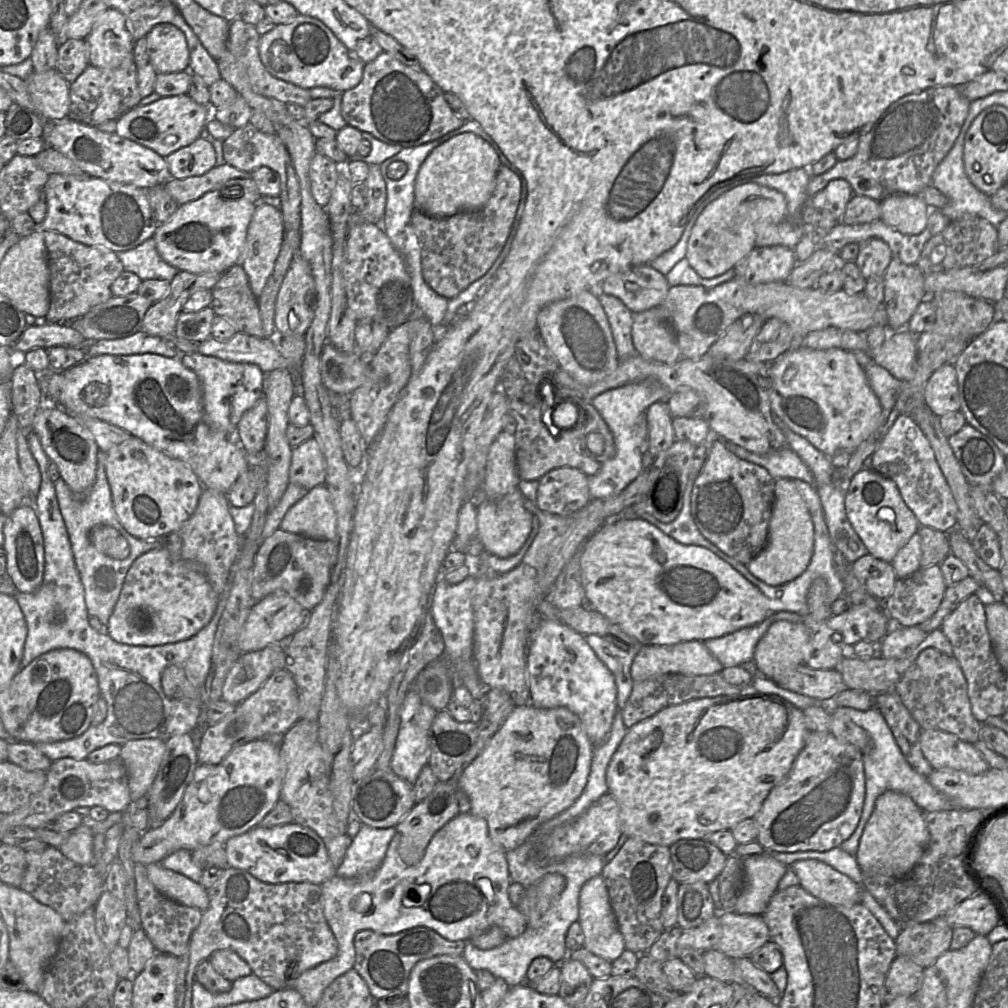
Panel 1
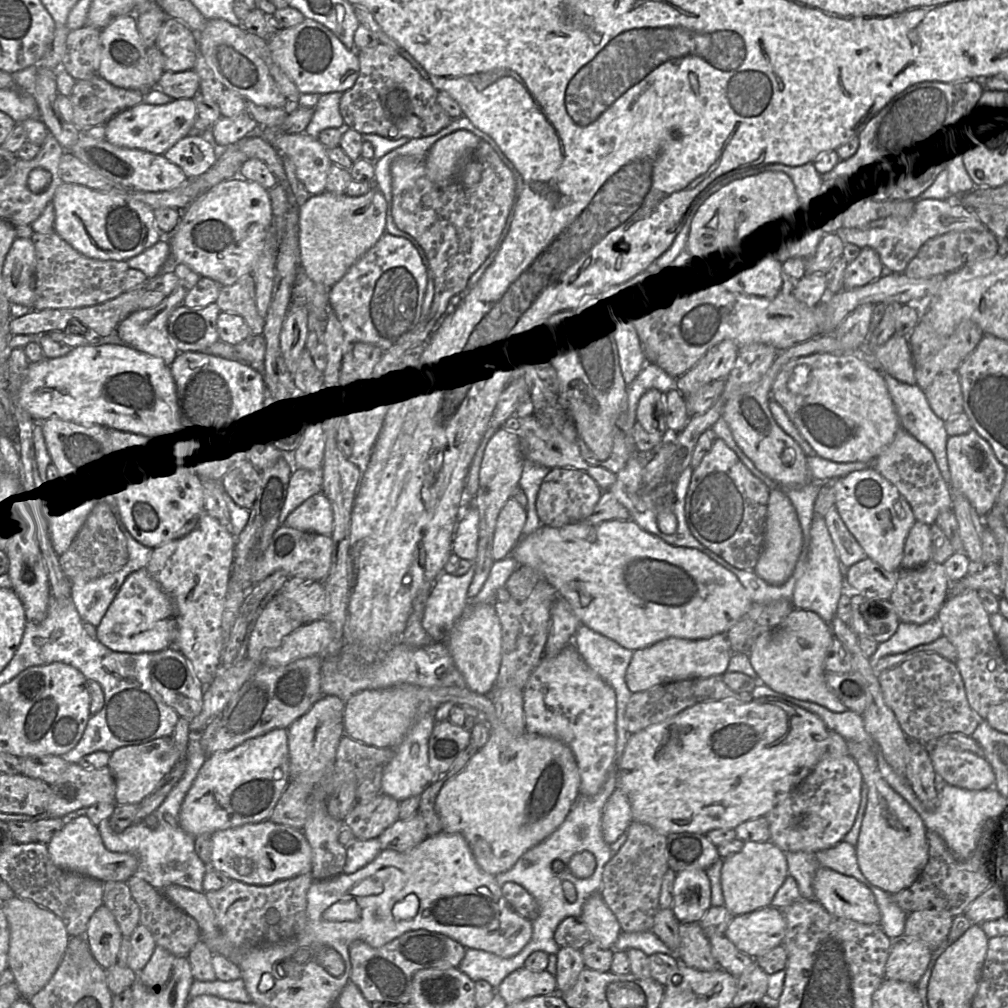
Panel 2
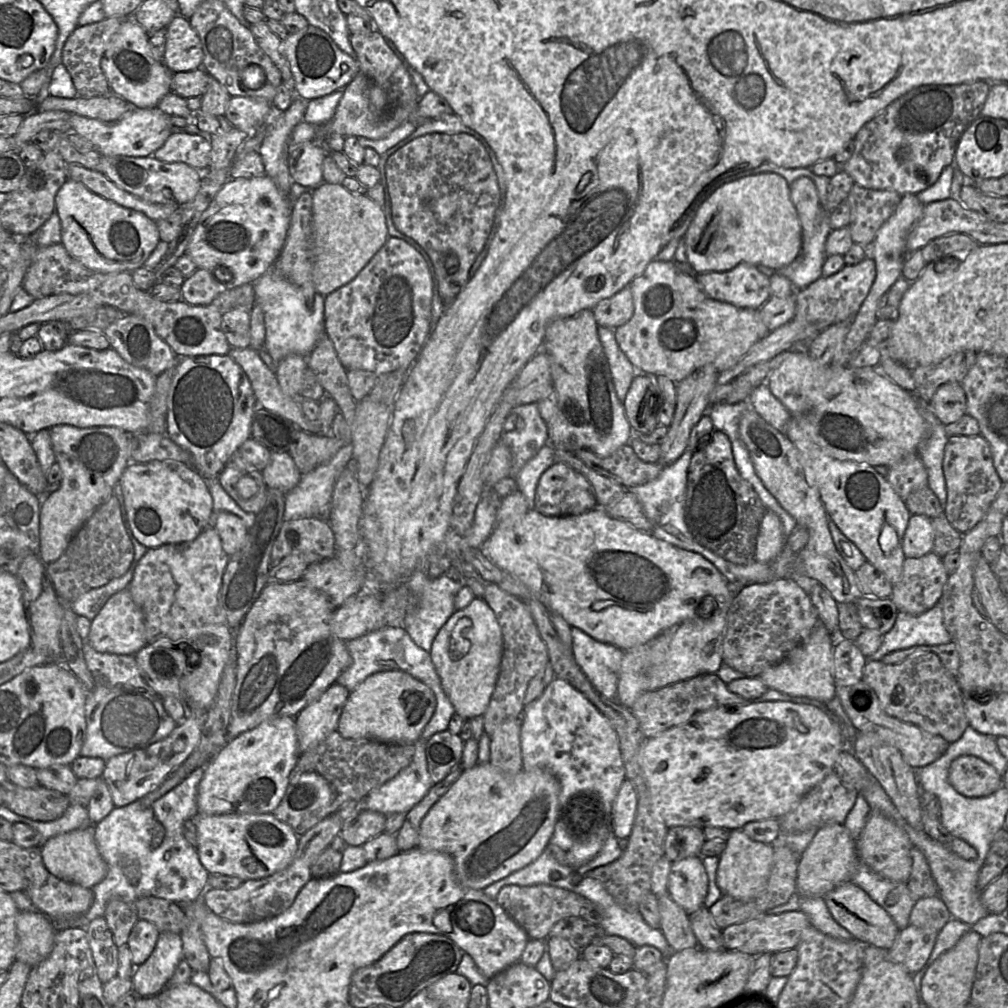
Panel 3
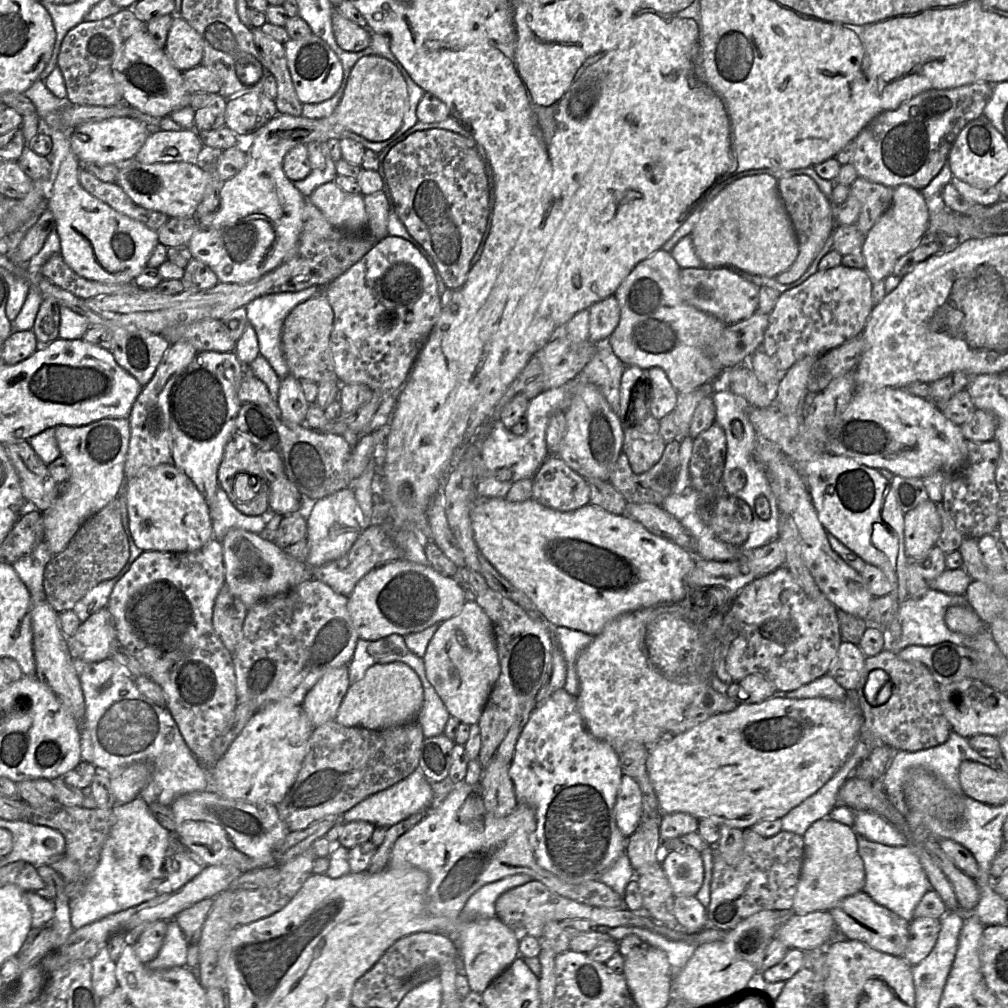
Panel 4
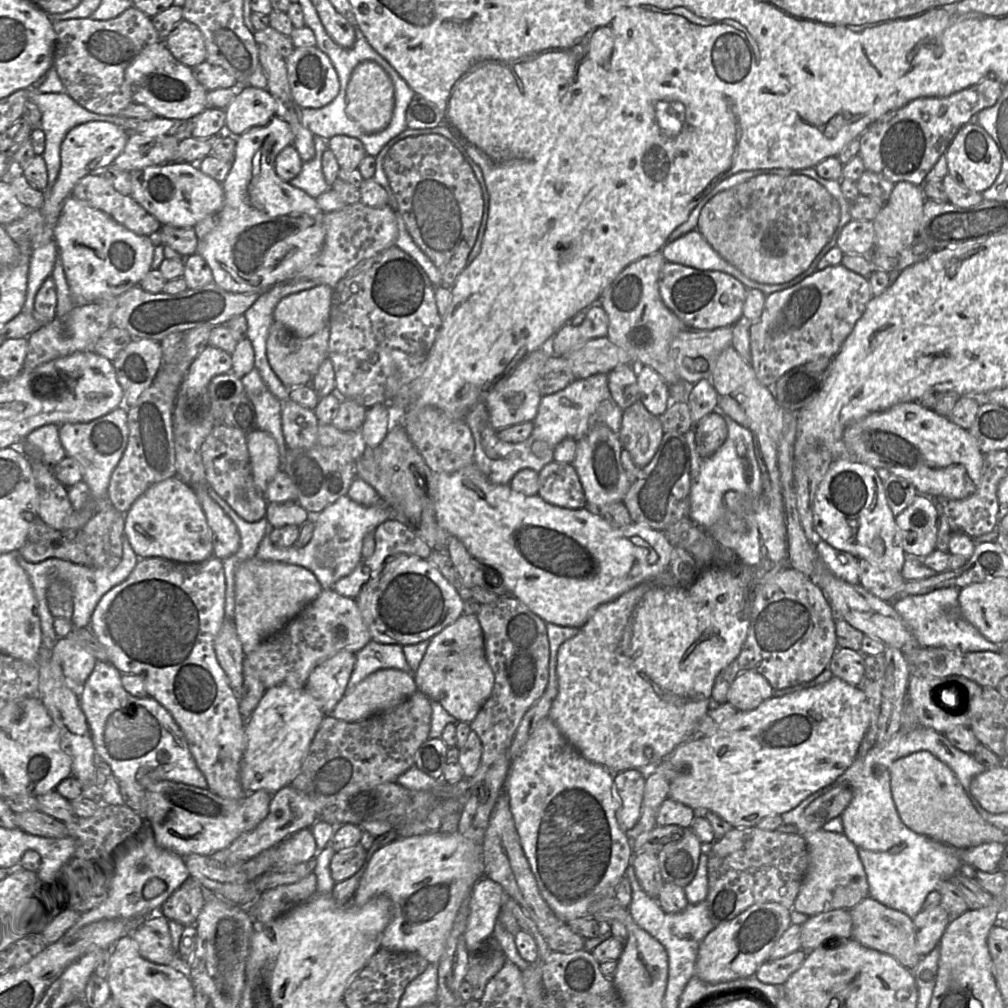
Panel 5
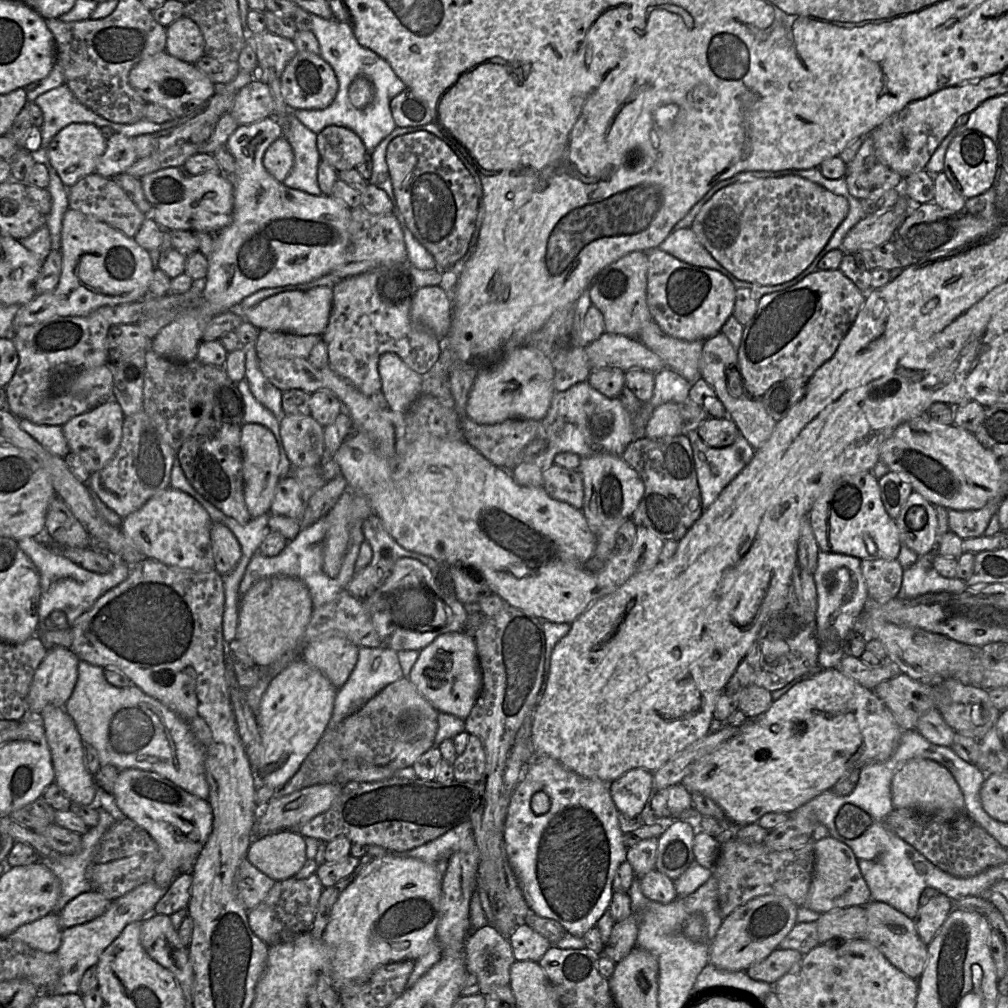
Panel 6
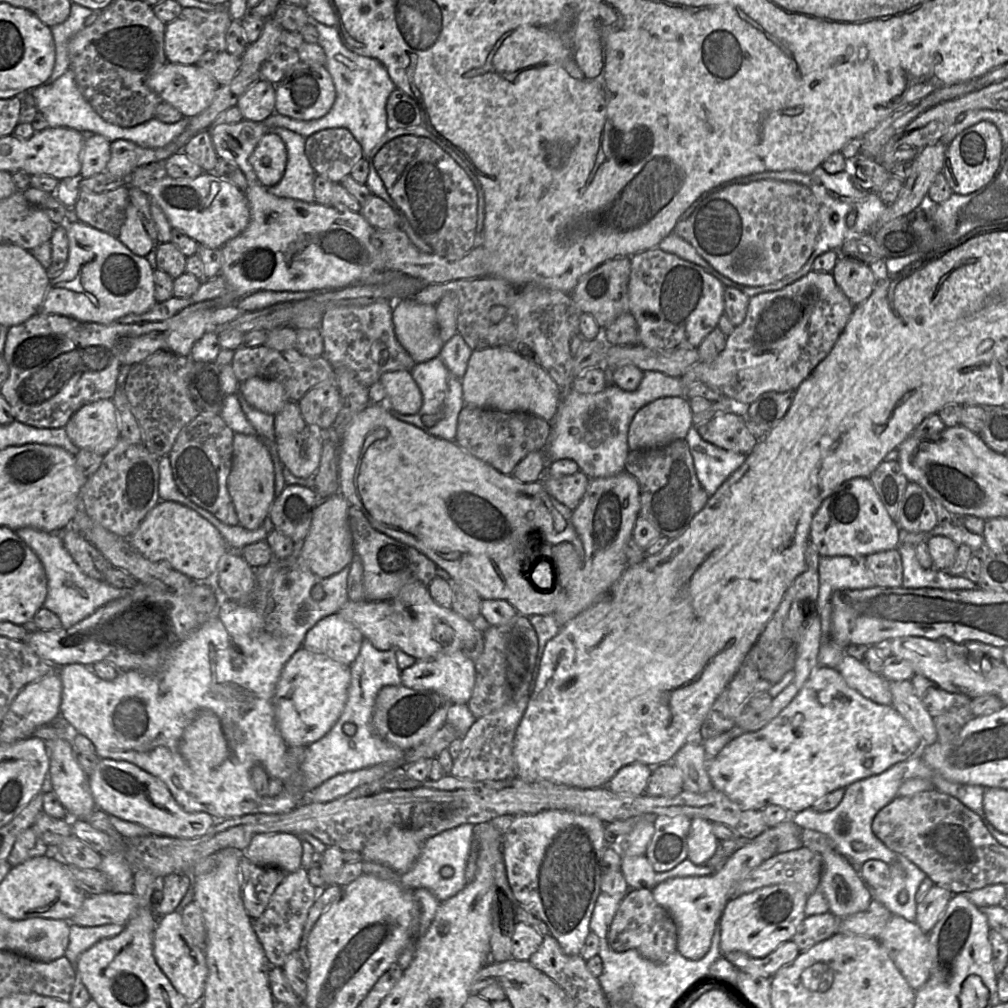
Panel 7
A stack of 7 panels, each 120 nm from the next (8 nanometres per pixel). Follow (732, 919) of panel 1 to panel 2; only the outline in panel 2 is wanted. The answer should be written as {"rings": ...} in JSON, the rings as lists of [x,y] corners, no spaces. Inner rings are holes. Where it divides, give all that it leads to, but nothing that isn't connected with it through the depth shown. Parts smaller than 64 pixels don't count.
{"rings":[[[768,906],[734,916],[725,936],[740,951],[757,957],[781,945],[785,933],[786,920],[783,910]]]}

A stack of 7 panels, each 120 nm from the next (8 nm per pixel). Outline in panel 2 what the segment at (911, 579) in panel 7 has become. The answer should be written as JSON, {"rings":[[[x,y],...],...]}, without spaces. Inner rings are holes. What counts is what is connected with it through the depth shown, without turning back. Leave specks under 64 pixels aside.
{"rings":[[[936,616],[924,624],[900,622],[894,635],[878,644],[876,652],[870,657],[870,665],[875,665],[880,658],[904,653],[916,646],[929,644],[942,636],[942,625]]]}

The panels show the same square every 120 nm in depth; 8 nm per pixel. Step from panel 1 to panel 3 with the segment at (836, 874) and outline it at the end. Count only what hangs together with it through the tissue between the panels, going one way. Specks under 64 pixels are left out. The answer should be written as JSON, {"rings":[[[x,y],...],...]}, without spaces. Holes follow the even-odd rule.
{"rings":[[[846,881],[839,884],[829,891],[824,896],[824,899],[834,919],[848,930],[855,939],[885,950],[889,950],[893,946],[900,929],[887,911],[872,900],[870,896],[853,881]]]}

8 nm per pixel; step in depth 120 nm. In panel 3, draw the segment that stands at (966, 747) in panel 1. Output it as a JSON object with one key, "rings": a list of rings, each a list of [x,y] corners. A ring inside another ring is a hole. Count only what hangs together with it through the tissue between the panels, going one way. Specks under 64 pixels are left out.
{"rings":[[[963,755],[950,765],[948,780],[960,794],[979,798],[986,797],[1003,787],[1003,777],[984,760]]]}

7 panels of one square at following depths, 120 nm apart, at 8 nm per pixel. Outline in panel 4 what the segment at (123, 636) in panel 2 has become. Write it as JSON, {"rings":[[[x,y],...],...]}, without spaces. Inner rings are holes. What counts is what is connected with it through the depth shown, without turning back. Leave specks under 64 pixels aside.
{"rings":[[[107,607],[90,616],[78,628],[77,632],[68,637],[68,646],[72,657],[86,663],[98,662],[111,658],[116,647],[119,647],[115,623]]]}

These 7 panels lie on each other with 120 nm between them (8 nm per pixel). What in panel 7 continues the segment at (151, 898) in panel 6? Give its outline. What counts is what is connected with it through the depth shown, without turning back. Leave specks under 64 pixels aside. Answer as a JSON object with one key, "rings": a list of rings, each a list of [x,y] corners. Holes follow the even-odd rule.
{"rings":[[[69,923],[69,941],[65,957],[75,967],[83,952],[103,939],[115,937],[122,932],[123,928],[123,925],[117,924],[84,927]]]}

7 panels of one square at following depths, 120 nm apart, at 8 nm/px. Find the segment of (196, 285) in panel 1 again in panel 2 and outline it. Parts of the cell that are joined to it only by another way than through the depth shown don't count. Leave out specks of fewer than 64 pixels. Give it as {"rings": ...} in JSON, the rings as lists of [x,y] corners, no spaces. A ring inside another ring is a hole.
{"rings":[[[182,263],[175,264],[173,273],[176,275],[178,283],[172,293],[166,296],[164,300],[154,308],[135,311],[124,319],[115,330],[123,344],[139,352],[161,358],[168,366],[173,363],[178,354],[178,350],[168,333],[168,318],[171,312],[182,304],[186,294],[197,284],[201,277]]]}

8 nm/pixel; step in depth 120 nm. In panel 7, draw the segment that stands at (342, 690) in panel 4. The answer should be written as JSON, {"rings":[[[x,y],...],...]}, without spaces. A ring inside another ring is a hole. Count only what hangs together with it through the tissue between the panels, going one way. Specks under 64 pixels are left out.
{"rings":[[[337,612],[318,621],[307,632],[302,646],[351,666],[363,640],[361,631]]]}

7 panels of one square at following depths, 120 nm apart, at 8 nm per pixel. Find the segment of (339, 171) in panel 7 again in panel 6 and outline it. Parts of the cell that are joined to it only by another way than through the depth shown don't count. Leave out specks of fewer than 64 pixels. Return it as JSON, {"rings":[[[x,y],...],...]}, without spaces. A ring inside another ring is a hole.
{"rings":[[[335,125],[327,126],[317,134],[316,145],[321,161],[327,162],[337,172],[354,169],[367,152],[363,141],[355,132]]]}

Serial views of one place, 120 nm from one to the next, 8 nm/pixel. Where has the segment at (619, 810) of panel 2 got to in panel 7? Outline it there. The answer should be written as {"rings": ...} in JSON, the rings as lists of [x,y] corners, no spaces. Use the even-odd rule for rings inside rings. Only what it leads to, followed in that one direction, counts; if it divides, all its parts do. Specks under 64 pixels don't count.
{"rings":[[[632,763],[622,767],[608,782],[607,787],[622,795],[641,795],[652,774],[652,768],[643,763]]]}

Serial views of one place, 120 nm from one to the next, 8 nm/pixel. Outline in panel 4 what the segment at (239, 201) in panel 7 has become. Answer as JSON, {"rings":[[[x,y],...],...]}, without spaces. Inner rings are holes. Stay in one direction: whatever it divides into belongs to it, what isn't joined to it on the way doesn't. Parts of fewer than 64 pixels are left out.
{"rings":[[[132,158],[115,165],[118,166],[116,184],[124,190],[135,204],[161,212],[170,218],[195,215],[210,177],[205,161],[201,164],[187,162],[144,164]]]}

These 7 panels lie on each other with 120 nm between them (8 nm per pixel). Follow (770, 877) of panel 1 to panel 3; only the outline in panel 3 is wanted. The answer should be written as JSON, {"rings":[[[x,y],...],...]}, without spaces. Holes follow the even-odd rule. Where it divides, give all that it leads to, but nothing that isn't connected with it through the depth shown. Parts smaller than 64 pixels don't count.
{"rings":[[[733,830],[726,841],[726,848],[719,856],[716,883],[723,894],[738,900],[752,900],[767,886],[773,864],[774,848],[749,838],[742,830]]]}

